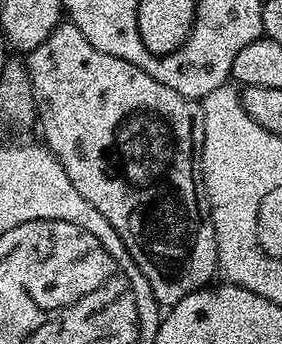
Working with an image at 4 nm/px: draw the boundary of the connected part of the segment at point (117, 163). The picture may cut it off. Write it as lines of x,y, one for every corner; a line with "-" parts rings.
67,19
61,20
60,24
54,27
54,31
50,31
50,35
46,35
46,39
27,54
26,64
30,83
34,87
38,126
40,125
41,131
44,132
43,144
62,163
70,183
74,183
74,191
78,191
78,195
82,195
82,199
86,199
86,203
95,207
107,219
110,227
118,231
134,263
150,283
150,291
156,296
157,302
161,306
171,307
186,299
186,295
205,288
218,273
218,243
211,216
206,215
202,208
202,193
198,188
200,149
204,145
204,116
200,110
200,101
178,95
178,91
170,91
170,87
146,75
142,67
126,63
126,59
117,59
115,55
106,55
106,51
98,51
98,47
94,47
94,43
90,43
90,39
86,39
86,35
82,35
82,31
78,31
78,27
74,27
74,23

